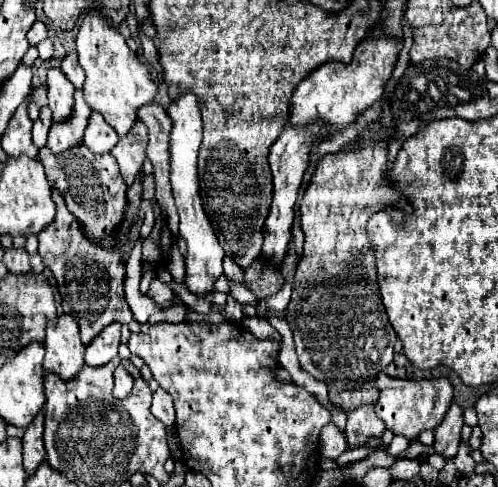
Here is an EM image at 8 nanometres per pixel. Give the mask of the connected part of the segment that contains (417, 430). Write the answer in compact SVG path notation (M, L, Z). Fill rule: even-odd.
M381 372L373 386L377 386L379 390L379 402L375 404L377 416L385 422L387 430L391 430L393 434L401 434L409 440L417 440L423 430L435 430L453 402L453 388L447 378L397 380Z

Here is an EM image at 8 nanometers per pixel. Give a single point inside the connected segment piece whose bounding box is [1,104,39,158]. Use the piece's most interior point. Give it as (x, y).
(17, 139)

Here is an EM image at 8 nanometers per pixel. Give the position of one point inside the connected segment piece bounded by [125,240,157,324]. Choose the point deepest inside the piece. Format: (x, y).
(142, 307)

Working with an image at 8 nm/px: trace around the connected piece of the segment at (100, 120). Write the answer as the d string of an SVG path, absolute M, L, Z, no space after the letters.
M91 112L83 144L91 148L91 152L95 154L105 154L105 152L111 152L111 148L117 142L119 142L119 136L117 132L113 132L113 128L109 128L109 124L105 124L105 118L99 112Z

